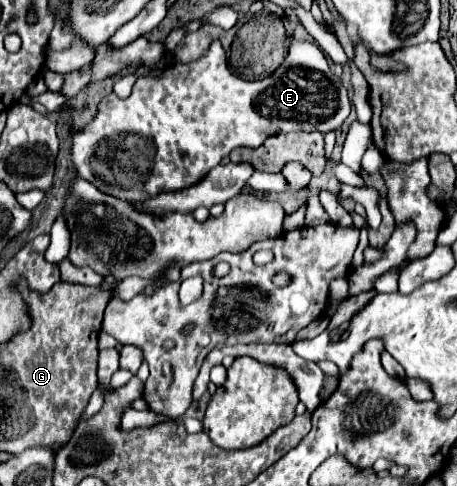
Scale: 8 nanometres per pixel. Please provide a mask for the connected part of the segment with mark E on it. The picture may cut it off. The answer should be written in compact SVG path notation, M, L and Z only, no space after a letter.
M292 39L290 43L290 51L288 51L288 57L284 59L284 63L272 73L268 75L266 79L260 79L260 81L244 81L244 79L238 79L236 75L232 75L232 71L228 69L226 65L226 53L224 49L220 47L220 41L212 41L208 51L198 59L198 61L190 61L190 63L174 63L170 65L168 69L164 69L164 73L160 77L140 77L136 83L134 83L134 89L130 93L130 97L126 99L120 99L118 95L110 93L106 95L100 103L98 103L98 113L94 115L94 119L84 125L80 131L72 131L72 163L76 167L76 173L94 183L100 191L108 193L108 195L114 195L116 199L122 199L122 201L144 201L148 197L154 197L162 191L180 191L180 189L186 189L186 187L192 187L194 183L198 183L198 179L202 179L202 175L208 175L212 171L212 167L216 167L224 157L230 155L232 149L236 147L260 147L266 137L270 135L276 135L276 133L290 133L290 131L320 131L320 133L328 133L328 131L334 131L342 125L342 121L348 117L350 113L350 99L348 99L348 91L344 89L344 85L338 81L338 77L332 73L324 53L320 51L320 47L316 43L300 43L296 39Z

